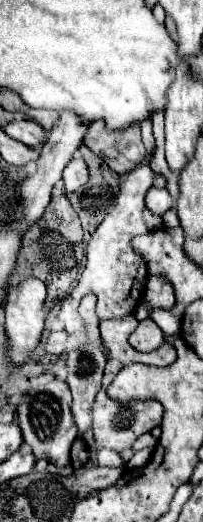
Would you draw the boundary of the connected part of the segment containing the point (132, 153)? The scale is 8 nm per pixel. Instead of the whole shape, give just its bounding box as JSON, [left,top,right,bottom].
[83,123,147,175]

